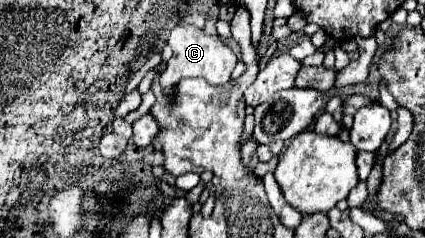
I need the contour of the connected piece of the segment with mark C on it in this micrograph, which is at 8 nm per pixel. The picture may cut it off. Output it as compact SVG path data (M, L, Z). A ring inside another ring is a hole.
M181 24L175 26L169 34L167 44L173 48L173 56L167 62L165 72L161 74L161 86L163 90L169 94L173 90L173 86L181 80L181 78L195 78L195 76L203 76L209 84L225 84L227 80L231 80L231 72L237 64L237 56L233 54L233 50L215 34L209 36L205 34L201 28L193 26L193 24Z

